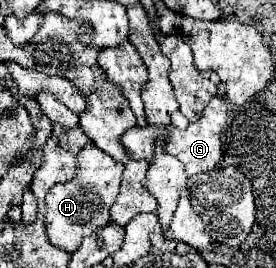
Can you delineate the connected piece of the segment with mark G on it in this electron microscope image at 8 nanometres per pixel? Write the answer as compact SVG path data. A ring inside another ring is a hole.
M213 97L209 101L209 105L205 107L205 113L201 115L199 121L189 123L187 129L177 129L171 127L171 139L165 145L165 151L175 155L187 169L187 175L197 175L203 171L211 171L219 165L221 157L223 157L223 149L221 149L221 135L227 127L227 101L223 97Z

